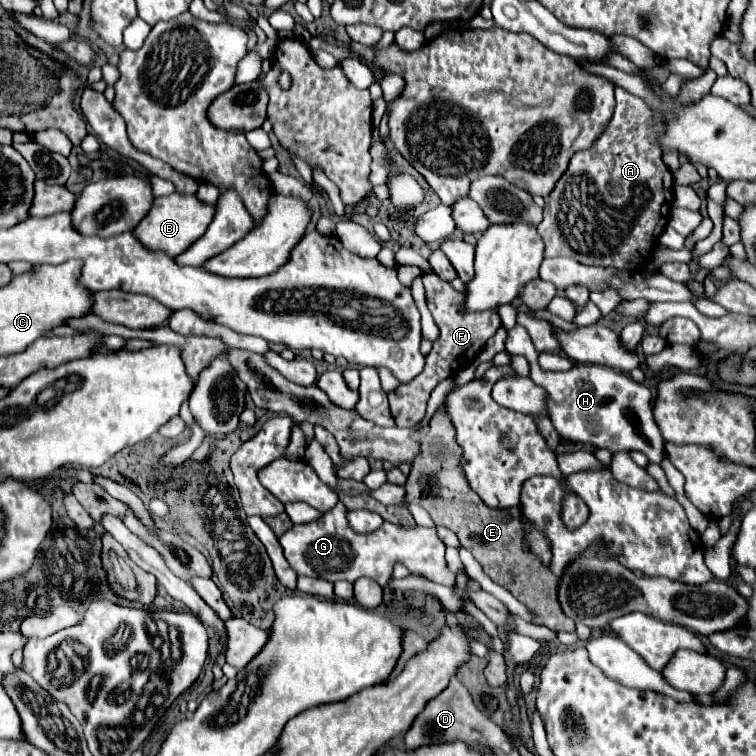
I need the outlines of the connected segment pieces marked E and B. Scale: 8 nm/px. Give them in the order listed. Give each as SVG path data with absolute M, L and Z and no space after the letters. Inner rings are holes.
M440 407L430 419L428 429L422 433L420 453L414 459L410 475L406 479L406 499L424 507L436 525L452 529L458 535L460 545L466 547L482 565L484 573L498 585L506 587L532 613L536 613L538 623L546 625L552 631L574 631L574 621L562 613L562 607L558 603L560 579L552 571L544 569L540 561L536 561L536 557L532 557L532 553L528 553L524 545L520 531L520 511L492 509L484 505L484 501L480 501L480 497L470 489L464 477L460 455L462 451L456 443L454 425L446 409ZM450 511L454 515L450 515Z
M172 193L166 197L156 197L150 213L144 217L144 221L140 221L140 225L132 233L136 233L140 241L144 241L144 245L152 245L152 249L168 249L168 253L176 257L206 233L214 213L216 205L202 203L196 195Z

